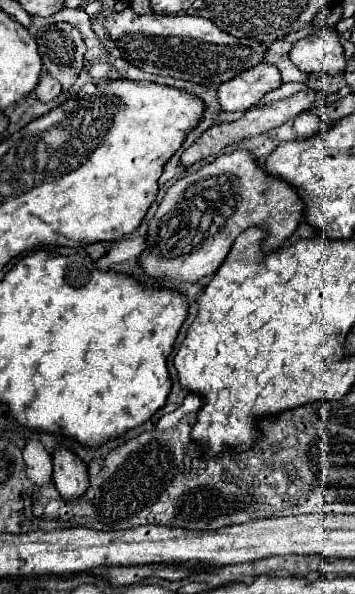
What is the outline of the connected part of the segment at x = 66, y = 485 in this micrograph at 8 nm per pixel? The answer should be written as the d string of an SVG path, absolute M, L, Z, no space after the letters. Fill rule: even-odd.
M64 447L56 449L52 463L54 463L52 477L54 477L54 485L56 485L58 493L66 501L78 501L88 489L86 465Z

